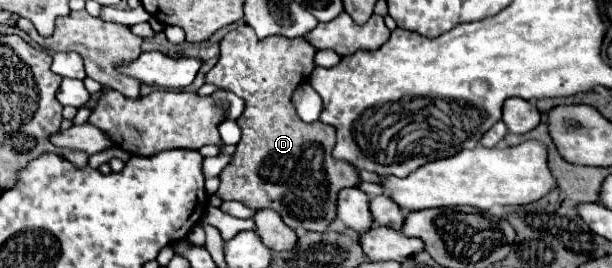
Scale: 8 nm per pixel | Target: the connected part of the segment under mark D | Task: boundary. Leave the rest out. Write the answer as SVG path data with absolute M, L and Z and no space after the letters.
M246 24L230 30L220 42L220 60L208 72L206 82L222 86L246 102L244 114L238 118L238 126L242 128L242 140L236 146L234 162L222 170L218 196L222 200L236 200L252 210L272 208L292 230L306 232L326 232L328 226L336 220L336 200L342 188L358 186L360 174L352 164L332 158L332 148L336 142L336 130L322 122L306 124L298 118L296 108L292 104L292 94L296 86L308 80L310 72L316 68L314 54L318 50L304 38L286 40L286 38L264 38L258 40L254 30Z

